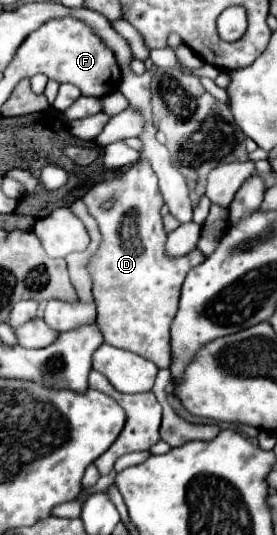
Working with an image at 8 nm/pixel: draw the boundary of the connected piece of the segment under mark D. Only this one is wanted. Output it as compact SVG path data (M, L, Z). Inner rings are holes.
M139 159L119 179L99 183L83 197L101 231L99 249L89 259L87 269L93 279L93 297L99 313L97 325L105 343L133 351L167 369L171 365L169 331L177 313L181 283L189 269L199 265L205 255L197 249L179 259L165 255L163 243L167 233L163 231L159 215L163 197L157 187L157 177L147 163L149 161ZM103 201L113 201L111 209L103 211Z

